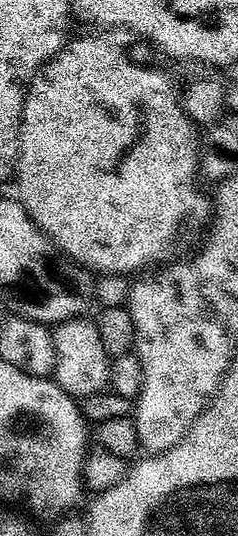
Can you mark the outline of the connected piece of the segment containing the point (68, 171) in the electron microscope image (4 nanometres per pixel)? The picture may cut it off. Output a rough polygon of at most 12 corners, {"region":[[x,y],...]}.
{"region":[[105,29],[28,84],[16,194],[101,275],[211,226],[198,128]]}

